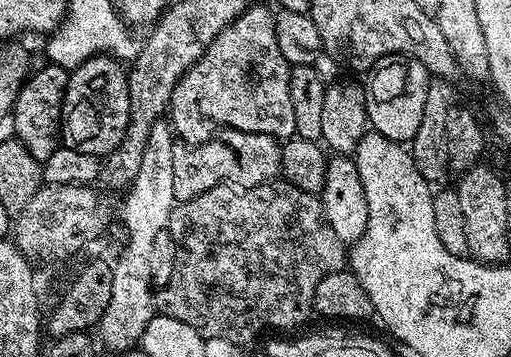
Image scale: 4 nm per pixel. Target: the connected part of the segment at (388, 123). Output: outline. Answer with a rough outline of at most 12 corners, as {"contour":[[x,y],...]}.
{"contour":[[389,55],[364,84],[368,126],[408,144],[419,133],[428,69]]}

